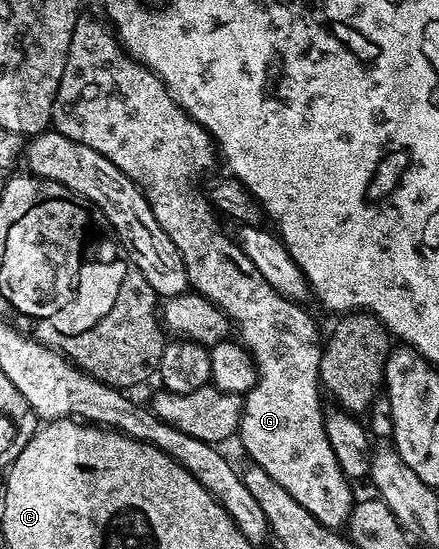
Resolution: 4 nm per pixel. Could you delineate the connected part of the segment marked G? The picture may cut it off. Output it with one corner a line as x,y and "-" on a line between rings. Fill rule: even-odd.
81,16
76,20
76,27
74,28
74,36
70,40
70,52
66,56
66,68
62,72
62,80
58,84
58,92
56,99
52,105
52,117
50,119
54,130
64,137
68,137
72,141
77,141
78,144
84,144
87,148
92,148
94,151
101,153
106,160
110,160
118,167
130,181
139,186
150,204
150,208
154,212
154,220
158,220
158,224
162,224
162,232
166,232
166,236
170,236
170,240
174,240
174,248
178,248
178,252
182,256
182,260
186,264
186,272
188,273
189,287
195,293
201,294
204,298
212,302
213,305
220,307
229,319
234,323
234,330
240,333
239,341
242,343
245,350
252,355
253,362
256,363
256,368
259,374
255,386
248,391
244,398
244,414
240,417
240,429
238,431
238,442
244,445
244,450
249,454
251,465
262,468
262,472
267,472
269,476
274,476
274,480
278,480
278,484
282,484
282,488
286,488
286,492
290,492
290,496
294,496
294,500
298,500
298,504
302,504
302,508
306,508
306,512
310,512
316,517
324,526
328,526
334,531
339,531
341,528
347,527
349,518
352,517
352,507
354,505
354,497
352,498
353,483
342,472
342,468
338,464
338,456
334,456
334,448
330,448
330,440
326,436
326,428
324,427
324,415
326,413
325,407
320,407
320,394
322,398
322,387
318,381
320,377
320,355
322,353
322,334
316,331
316,322
303,309
303,305
291,302
288,298
283,298
277,290
270,288
270,284
262,276
262,272
258,272
258,268
254,268
254,264
250,262
250,256
246,256
246,252
242,252
240,244
237,239
230,233
224,234
224,230
220,227
221,219
218,217
217,211
214,209
203,193
196,191
196,185
200,182
200,177
211,168
215,162
218,162
218,147
213,142
212,137
208,135
208,130
202,124
194,121
181,106
172,98
172,94
168,90
168,85
157,76
153,70
149,70
143,62
132,57
127,50
122,48
122,43
116,37
111,25
107,21
101,20
99,22
96,18
87,18

